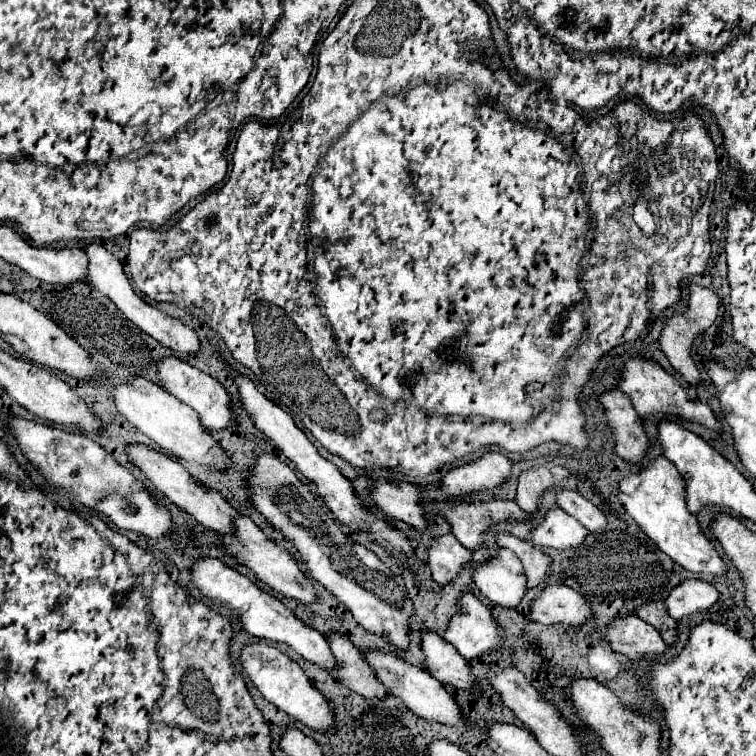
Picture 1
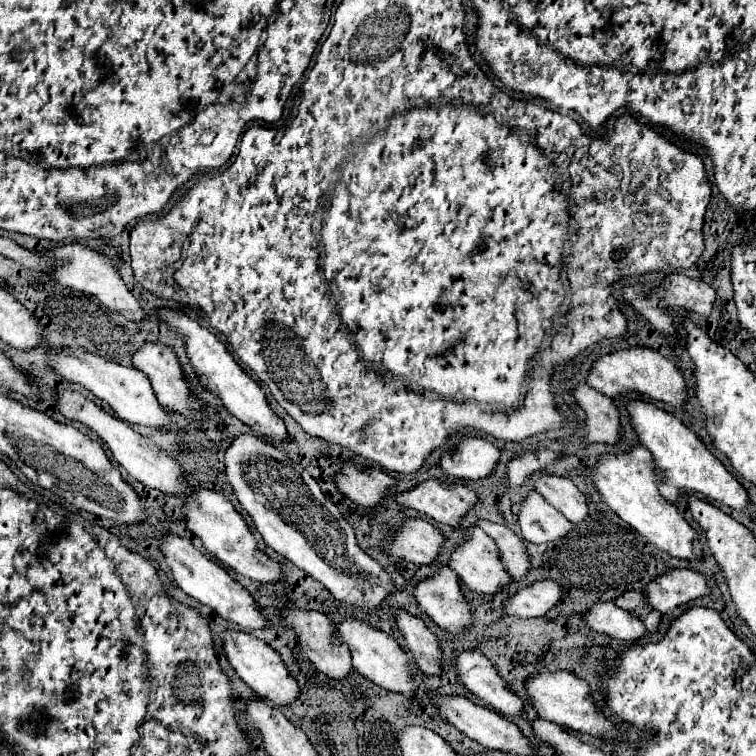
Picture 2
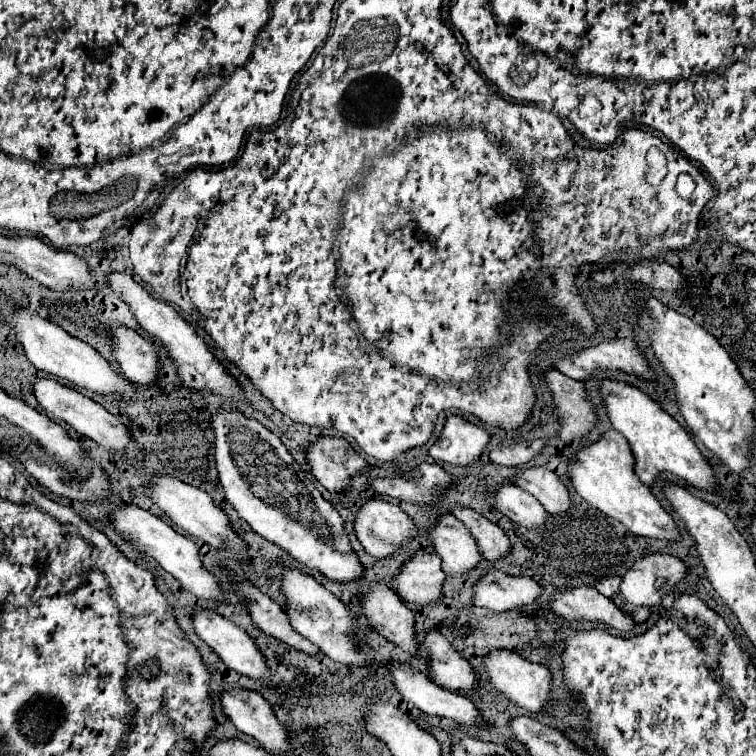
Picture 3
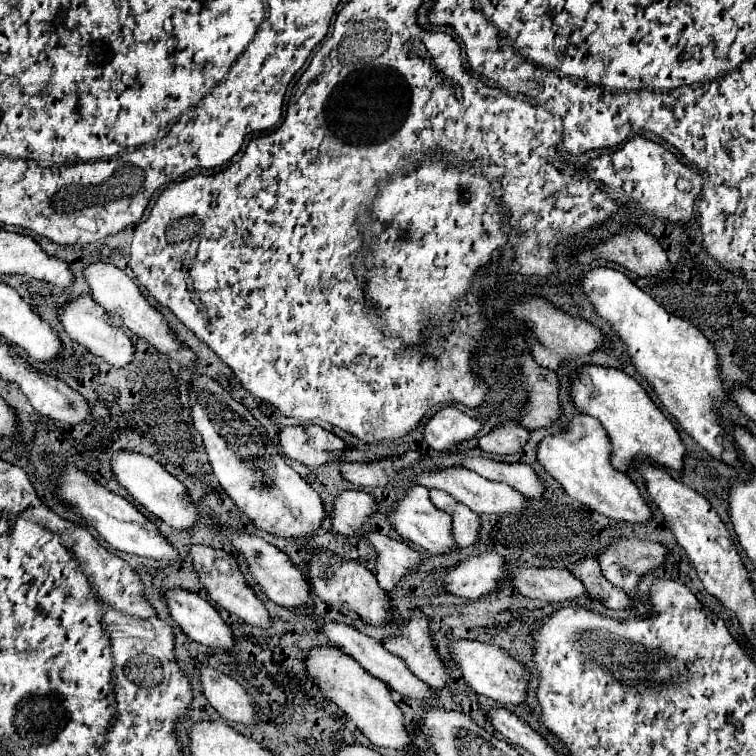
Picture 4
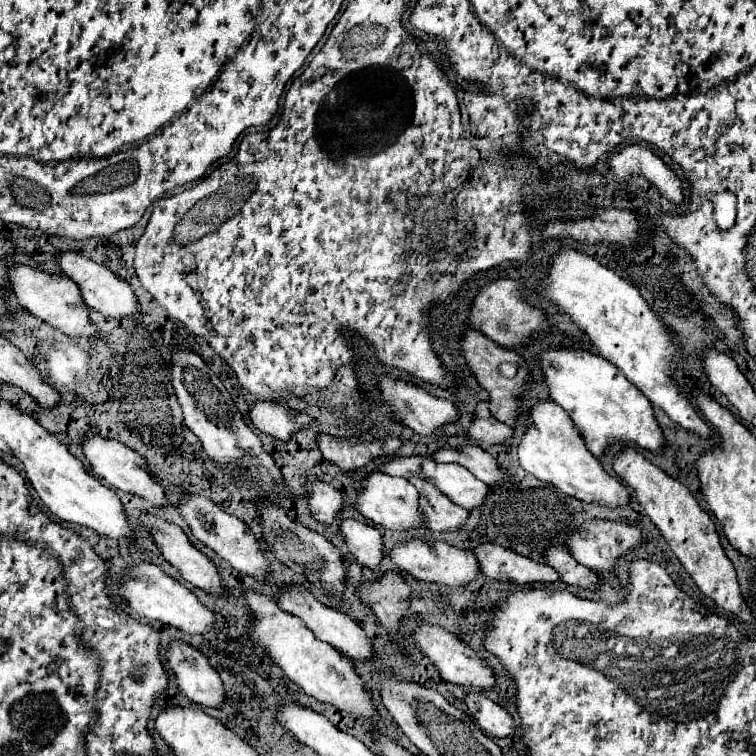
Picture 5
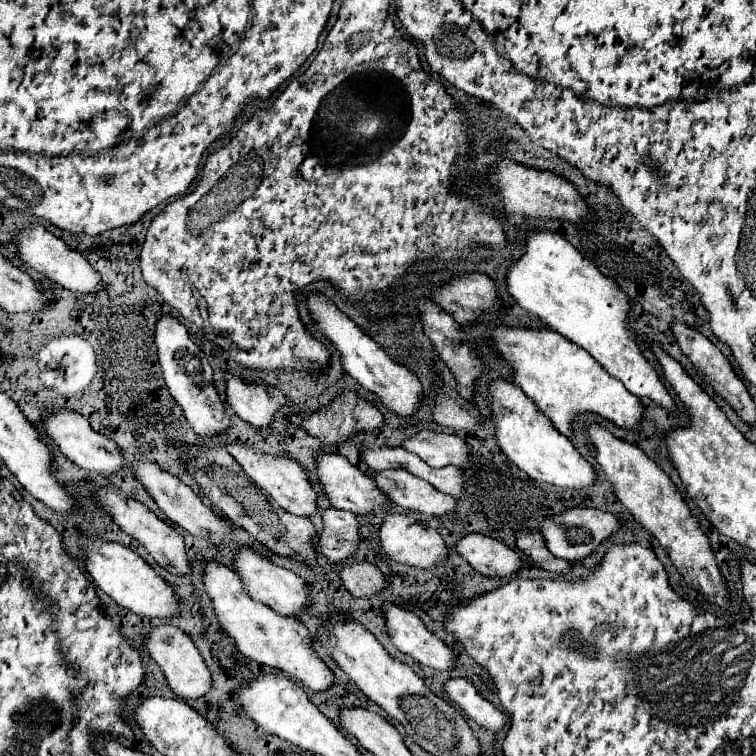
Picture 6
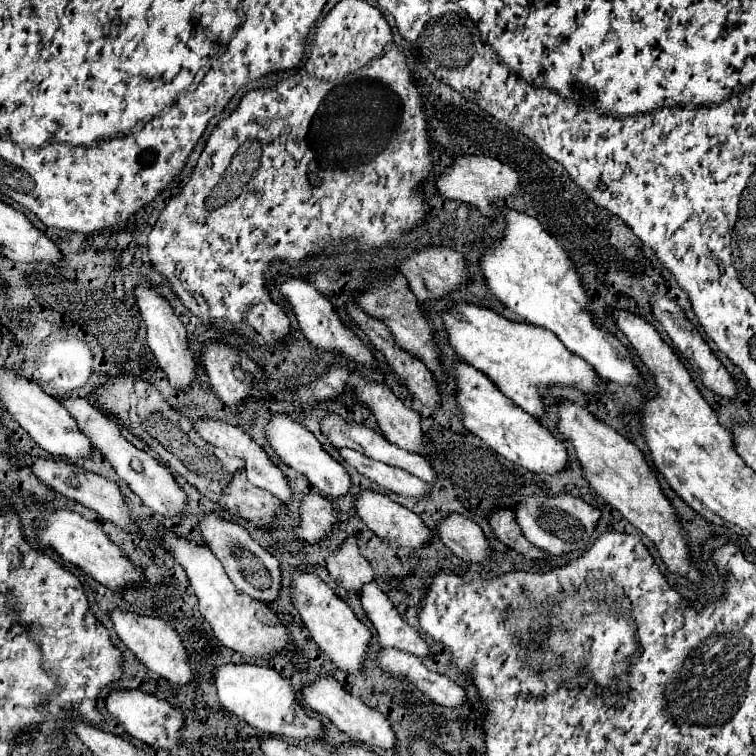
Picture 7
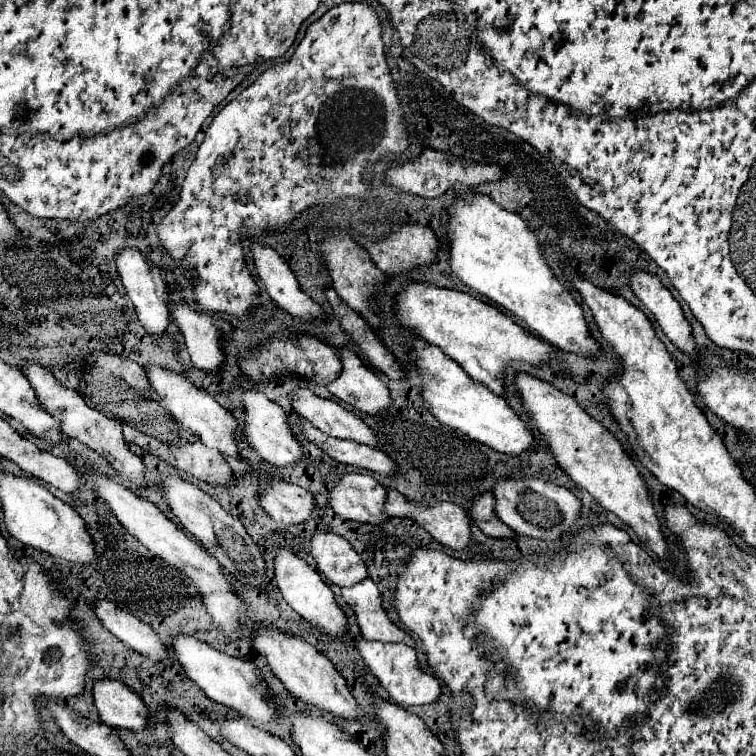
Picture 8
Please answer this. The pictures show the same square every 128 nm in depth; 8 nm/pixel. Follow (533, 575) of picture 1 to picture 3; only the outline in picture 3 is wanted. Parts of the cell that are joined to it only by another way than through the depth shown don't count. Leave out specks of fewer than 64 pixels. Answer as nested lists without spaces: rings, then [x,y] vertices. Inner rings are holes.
[[[454,508],[452,514],[470,528],[470,532],[478,540],[478,548],[486,560],[496,562],[510,552],[510,548],[512,548],[510,538],[506,536],[506,532],[500,526],[490,522],[486,516],[478,514],[470,508]]]

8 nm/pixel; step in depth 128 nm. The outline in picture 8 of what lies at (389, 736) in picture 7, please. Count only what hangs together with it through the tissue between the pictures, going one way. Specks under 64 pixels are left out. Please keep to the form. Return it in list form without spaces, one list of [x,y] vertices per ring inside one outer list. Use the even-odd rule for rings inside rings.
[[[266,630],[266,632],[256,634],[252,638],[252,644],[254,644],[256,652],[266,656],[268,666],[272,668],[272,672],[282,680],[286,690],[296,700],[300,700],[308,706],[316,706],[324,712],[330,712],[336,718],[344,718],[344,720],[364,718],[364,712],[356,704],[352,692],[346,686],[346,680],[342,678],[342,674],[334,668],[334,664],[324,654],[316,652],[314,646],[310,646],[302,638],[290,636],[290,634],[278,632],[278,630]]]

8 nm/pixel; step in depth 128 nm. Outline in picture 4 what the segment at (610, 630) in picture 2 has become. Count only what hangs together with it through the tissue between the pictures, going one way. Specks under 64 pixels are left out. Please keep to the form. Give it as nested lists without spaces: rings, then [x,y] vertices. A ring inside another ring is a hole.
[[[518,566],[510,572],[510,578],[524,596],[538,598],[548,604],[564,604],[580,596],[588,596],[584,584],[568,570]]]

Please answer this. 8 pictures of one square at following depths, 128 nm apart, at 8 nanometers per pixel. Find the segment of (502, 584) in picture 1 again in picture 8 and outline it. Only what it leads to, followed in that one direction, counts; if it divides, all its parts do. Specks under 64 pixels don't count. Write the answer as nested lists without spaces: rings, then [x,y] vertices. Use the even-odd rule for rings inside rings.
[[[248,390],[242,394],[244,398],[244,410],[246,410],[246,426],[244,426],[244,434],[248,444],[270,464],[274,466],[290,466],[296,464],[304,458],[302,446],[300,442],[294,438],[290,424],[288,424],[288,416],[286,412],[272,400],[268,400],[262,392],[258,390]]]

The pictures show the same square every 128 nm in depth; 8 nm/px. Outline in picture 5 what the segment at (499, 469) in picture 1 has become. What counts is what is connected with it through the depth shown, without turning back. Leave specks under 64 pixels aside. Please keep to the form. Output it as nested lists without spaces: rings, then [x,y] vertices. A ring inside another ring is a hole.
[[[382,376],[380,390],[382,390],[382,402],[392,406],[392,410],[398,414],[398,418],[402,418],[402,422],[406,426],[410,426],[414,432],[418,432],[422,436],[430,436],[430,434],[438,432],[444,424],[458,420],[458,410],[456,410],[454,402],[444,400],[444,398],[436,398],[436,396],[428,394],[426,390],[422,390],[420,386],[414,386],[410,382],[400,382],[400,380]]]

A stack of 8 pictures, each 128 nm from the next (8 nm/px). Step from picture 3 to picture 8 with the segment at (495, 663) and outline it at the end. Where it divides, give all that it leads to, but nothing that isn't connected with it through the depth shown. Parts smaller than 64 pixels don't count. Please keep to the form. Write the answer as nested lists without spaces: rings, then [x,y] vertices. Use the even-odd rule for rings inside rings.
[[[370,578],[358,582],[356,586],[342,588],[342,596],[354,608],[362,636],[366,640],[402,642],[402,644],[410,644],[412,648],[416,646],[416,642],[388,618],[382,606],[380,590]]]

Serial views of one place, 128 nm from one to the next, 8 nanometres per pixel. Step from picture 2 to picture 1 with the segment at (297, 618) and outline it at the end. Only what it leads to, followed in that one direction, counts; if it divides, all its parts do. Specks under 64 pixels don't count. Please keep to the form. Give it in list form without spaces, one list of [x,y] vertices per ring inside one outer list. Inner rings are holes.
[[[332,634],[328,642],[338,662],[338,670],[330,674],[334,674],[344,686],[348,686],[350,690],[366,698],[378,698],[378,700],[386,698],[388,694],[386,686],[374,676],[374,670],[370,668],[370,664],[362,660],[362,652],[354,648],[354,644],[348,638],[340,634]]]

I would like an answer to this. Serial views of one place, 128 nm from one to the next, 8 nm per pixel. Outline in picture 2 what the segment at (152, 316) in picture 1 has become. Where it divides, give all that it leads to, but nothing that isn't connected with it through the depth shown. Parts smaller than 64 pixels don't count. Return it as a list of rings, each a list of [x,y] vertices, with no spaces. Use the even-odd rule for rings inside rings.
[[[78,242],[68,244],[68,246],[52,248],[52,250],[48,250],[48,254],[52,258],[64,260],[62,268],[56,268],[56,272],[50,274],[62,286],[68,286],[68,288],[74,288],[74,290],[80,290],[80,292],[86,292],[86,294],[94,294],[96,298],[100,298],[100,302],[104,302],[108,308],[124,314],[128,320],[142,322],[146,318],[146,312],[142,310],[140,302],[132,296],[128,286],[122,282],[122,276],[118,274],[118,268],[112,264],[112,260],[108,256],[104,256],[104,254],[84,246],[84,244],[78,244]]]

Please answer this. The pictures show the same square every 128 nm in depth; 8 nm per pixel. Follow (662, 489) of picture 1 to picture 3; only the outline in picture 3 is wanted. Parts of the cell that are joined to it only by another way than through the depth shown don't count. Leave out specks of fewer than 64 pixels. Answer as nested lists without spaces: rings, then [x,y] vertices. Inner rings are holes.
[[[610,430],[606,436],[596,440],[594,444],[578,450],[576,462],[570,466],[570,478],[574,490],[602,514],[620,520],[632,534],[646,536],[646,538],[660,538],[660,540],[680,540],[680,530],[674,518],[662,508],[658,498],[650,492],[648,486],[640,482],[634,472],[634,456],[630,452],[628,440]]]

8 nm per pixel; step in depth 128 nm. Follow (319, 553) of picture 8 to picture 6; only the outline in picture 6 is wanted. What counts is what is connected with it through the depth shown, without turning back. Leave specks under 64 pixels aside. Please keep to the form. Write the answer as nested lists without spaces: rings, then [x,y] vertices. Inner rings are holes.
[[[368,562],[350,564],[350,566],[342,568],[340,578],[342,578],[346,590],[356,598],[372,598],[372,596],[380,594],[386,586],[384,574],[374,564],[368,564]]]

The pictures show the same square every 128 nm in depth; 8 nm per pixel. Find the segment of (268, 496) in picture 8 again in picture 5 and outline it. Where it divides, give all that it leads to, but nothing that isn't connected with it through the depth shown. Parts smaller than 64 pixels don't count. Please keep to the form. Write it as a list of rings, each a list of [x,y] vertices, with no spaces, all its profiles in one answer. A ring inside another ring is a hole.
[[[342,520],[340,524],[342,536],[346,540],[346,546],[350,548],[350,552],[354,554],[358,564],[364,564],[372,570],[376,570],[386,554],[384,550],[384,542],[382,542],[382,534],[378,528],[358,522],[358,520]]]

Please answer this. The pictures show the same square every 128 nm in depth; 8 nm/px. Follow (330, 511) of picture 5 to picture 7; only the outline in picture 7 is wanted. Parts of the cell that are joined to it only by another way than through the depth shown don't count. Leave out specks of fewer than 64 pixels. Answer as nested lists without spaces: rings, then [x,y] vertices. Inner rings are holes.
[[[194,420],[194,430],[206,440],[210,442],[212,446],[218,446],[222,450],[226,450],[230,456],[238,456],[244,460],[244,470],[246,470],[246,478],[256,484],[258,488],[264,488],[268,492],[272,492],[280,502],[288,504],[292,500],[292,490],[290,490],[290,484],[286,480],[286,476],[280,472],[280,468],[268,458],[268,454],[246,434],[242,432],[242,428],[238,426],[230,426],[230,424],[224,424],[222,420]]]

